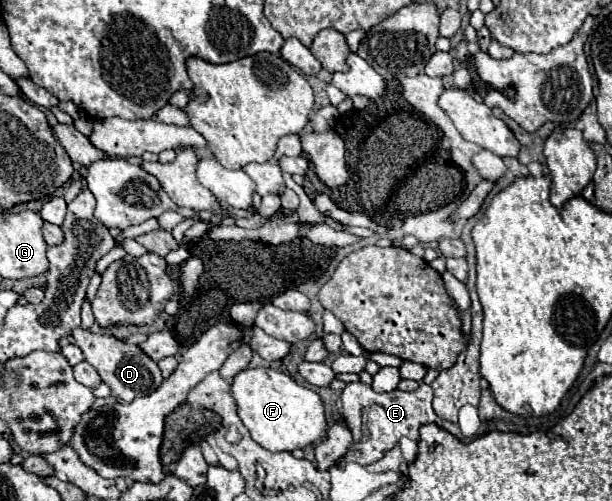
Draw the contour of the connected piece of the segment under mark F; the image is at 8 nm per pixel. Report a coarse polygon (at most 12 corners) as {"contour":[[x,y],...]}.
{"contour":[[283,371],[233,377],[237,415],[269,451],[325,439],[315,391]]}

